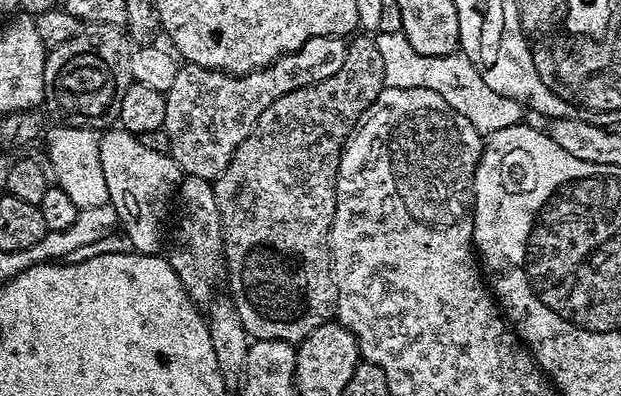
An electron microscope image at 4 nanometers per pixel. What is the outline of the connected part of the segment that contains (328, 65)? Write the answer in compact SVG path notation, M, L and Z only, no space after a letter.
M315 36L295 52L276 58L269 66L250 74L227 74L224 70L182 65L165 94L167 116L163 128L169 141L169 157L174 158L177 167L188 176L216 180L223 168L227 168L235 148L247 140L259 116L263 116L279 96L335 76L335 72L343 68L346 56L345 38Z

